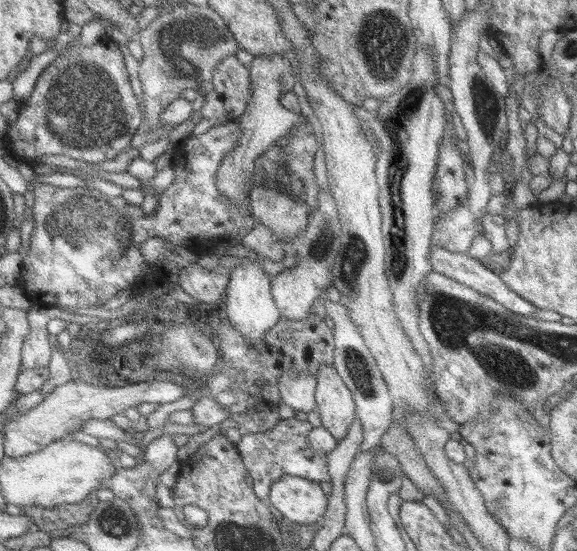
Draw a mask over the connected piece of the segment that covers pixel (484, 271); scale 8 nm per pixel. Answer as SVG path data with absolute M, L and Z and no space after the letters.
M431 244L430 252L428 254L428 265L430 266L430 269L432 269L432 272L440 272L442 276L448 276L450 280L454 280L458 282L458 284L476 290L476 292L479 292L482 296L486 296L496 304L500 304L502 308L506 308L508 312L531 316L530 313L535 312L538 309L534 308L534 306L527 300L524 300L524 298L518 296L516 292L512 292L510 288L506 288L506 286L502 284L502 280L498 278L495 267L491 265L486 266L482 261L475 260L466 253L451 253L446 251L446 249L442 249L440 246Z

